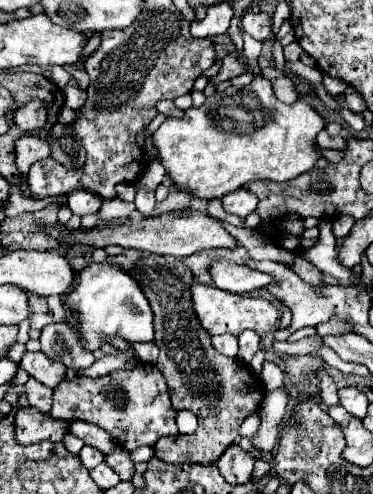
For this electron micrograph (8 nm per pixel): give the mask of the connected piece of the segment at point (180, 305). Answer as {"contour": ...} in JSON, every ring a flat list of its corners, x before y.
{"contour":[[122,251,108,261,130,273,140,283,152,305,156,331,154,343,160,349,156,365,168,381,174,409,188,409,198,417,198,429,194,435,160,438,154,445,156,457,166,463,208,465,210,461,216,461,236,441,242,421,258,411,264,399,264,383,244,361,224,357,210,345,210,335,202,329,202,325,198,325,198,317,192,309,192,271,182,259,146,251]]}

